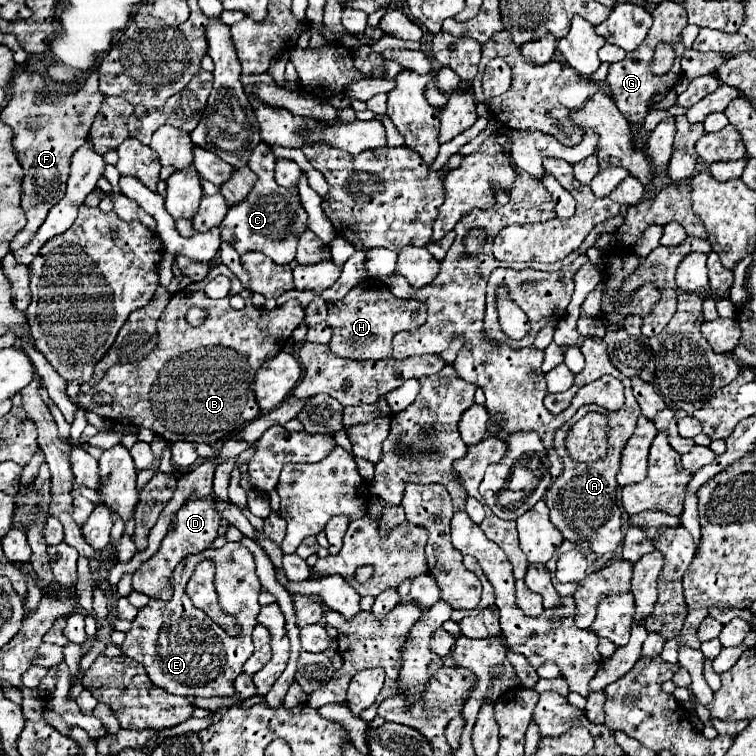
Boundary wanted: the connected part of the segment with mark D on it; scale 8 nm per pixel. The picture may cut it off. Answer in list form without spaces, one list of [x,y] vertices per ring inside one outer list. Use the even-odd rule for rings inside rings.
[[[191,494],[189,500],[175,512],[175,524],[169,526],[165,538],[161,540],[159,550],[149,560],[145,560],[139,566],[139,570],[133,574],[133,588],[137,592],[147,594],[147,596],[155,596],[155,598],[161,598],[161,600],[171,600],[173,592],[171,592],[171,586],[167,584],[167,580],[171,578],[173,568],[185,556],[203,552],[215,540],[217,530],[219,530],[219,522],[221,522],[221,516],[215,510],[215,498],[211,494],[209,496]]]

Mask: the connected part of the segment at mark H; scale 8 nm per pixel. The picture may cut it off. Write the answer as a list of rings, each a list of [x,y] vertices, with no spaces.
[[[363,280],[343,300],[327,302],[327,324],[333,330],[329,348],[335,356],[351,360],[381,360],[391,356],[391,340],[401,330],[415,330],[427,320],[427,306],[417,300],[395,298],[387,284]]]

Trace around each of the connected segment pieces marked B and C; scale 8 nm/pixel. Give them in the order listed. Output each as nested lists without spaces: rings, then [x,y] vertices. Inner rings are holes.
[[[215,264],[203,282],[193,282],[187,288],[173,294],[163,316],[159,318],[159,324],[157,324],[159,342],[157,342],[155,350],[137,364],[111,366],[107,370],[105,378],[95,384],[95,388],[93,388],[95,392],[91,392],[91,394],[97,396],[97,394],[105,392],[113,398],[113,402],[111,404],[97,404],[95,402],[91,406],[91,412],[99,414],[103,418],[109,418],[111,422],[117,422],[117,424],[135,424],[135,426],[149,428],[169,442],[187,440],[187,442],[203,442],[203,444],[219,442],[225,436],[237,432],[241,428],[241,424],[257,418],[261,408],[255,400],[255,388],[253,388],[255,374],[271,356],[277,356],[279,350],[283,350],[283,346],[291,338],[291,332],[303,320],[303,308],[297,300],[289,300],[275,310],[255,308],[251,302],[251,296],[253,296],[251,290],[243,288],[241,280],[225,264]],[[219,274],[227,276],[231,280],[231,290],[225,298],[213,300],[205,294],[203,288],[211,278],[219,276]],[[233,294],[241,294],[245,298],[247,304],[243,310],[233,310],[229,306],[229,298]],[[191,306],[201,306],[207,310],[205,322],[197,328],[191,328],[191,324],[185,318],[185,314]]]
[[[257,144],[251,152],[247,166],[257,174],[257,182],[245,200],[231,206],[223,222],[219,224],[223,240],[227,240],[239,254],[257,250],[269,256],[277,264],[289,264],[295,258],[299,234],[307,230],[307,212],[301,206],[299,190],[277,186],[273,172],[273,150],[267,144]]]

